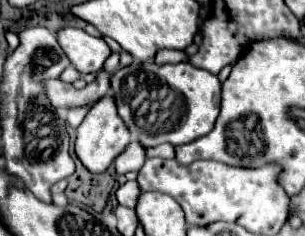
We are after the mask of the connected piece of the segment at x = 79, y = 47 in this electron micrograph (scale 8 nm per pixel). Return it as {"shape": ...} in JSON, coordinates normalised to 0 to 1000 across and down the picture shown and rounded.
{"shape":[[[207,119],[187,136],[187,169],[200,203],[220,220],[233,271],[266,305],[325,305],[364,229],[357,195],[338,178],[338,161],[292,153],[266,119]]]}

